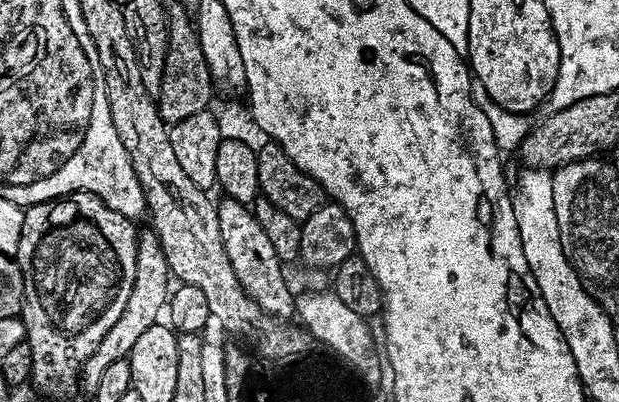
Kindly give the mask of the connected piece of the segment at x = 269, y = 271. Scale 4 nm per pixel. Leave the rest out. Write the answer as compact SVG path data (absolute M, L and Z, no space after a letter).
M222 197L217 200L216 206L224 253L228 253L228 261L232 261L232 269L240 285L275 319L289 320L296 311L296 295L286 284L286 275L282 272L284 264L272 241L268 241L268 233L260 229L260 221L256 221L253 210L247 204Z

